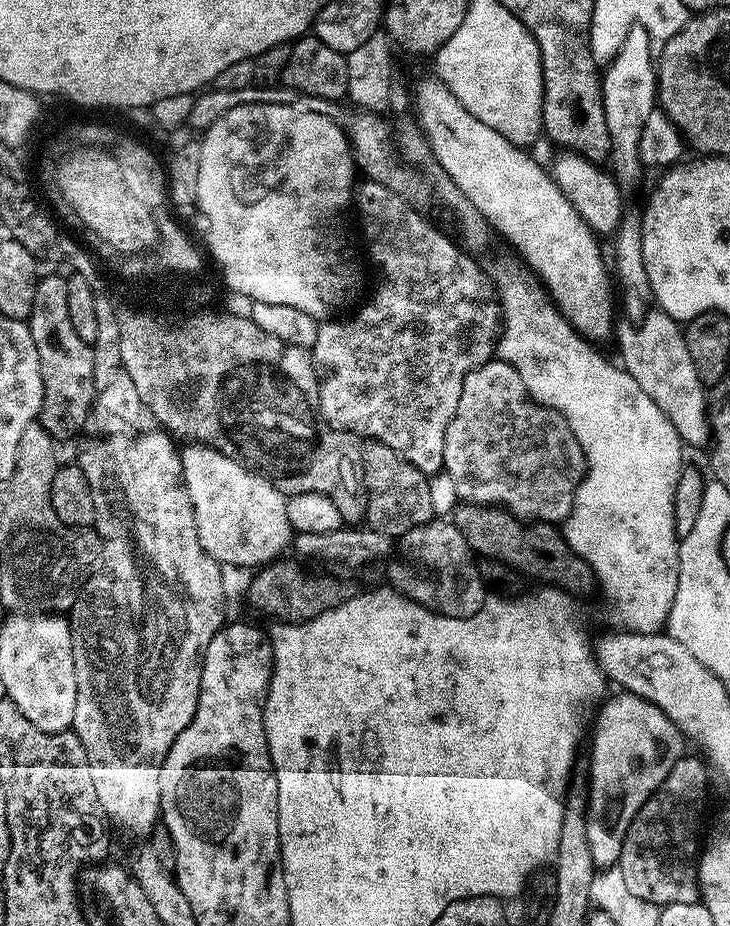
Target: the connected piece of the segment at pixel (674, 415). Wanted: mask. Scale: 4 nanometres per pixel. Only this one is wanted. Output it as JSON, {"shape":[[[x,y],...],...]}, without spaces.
{"shape":[[[659,310],[649,311],[637,325],[623,323],[619,323],[616,328],[616,339],[622,356],[621,367],[653,399],[662,414],[669,418],[670,424],[687,447],[707,447],[713,439],[710,407],[706,404],[706,390],[694,369],[681,325]]]}

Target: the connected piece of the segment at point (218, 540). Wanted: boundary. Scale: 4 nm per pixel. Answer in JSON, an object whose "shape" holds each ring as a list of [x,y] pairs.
{"shape":[[[189,443],[181,451],[184,484],[192,499],[200,545],[221,565],[256,568],[271,565],[293,543],[294,529],[286,514],[284,493],[258,472],[243,468],[218,450],[204,444]]]}

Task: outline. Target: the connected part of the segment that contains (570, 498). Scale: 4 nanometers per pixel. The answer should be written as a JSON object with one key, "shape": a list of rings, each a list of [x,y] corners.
{"shape":[[[493,358],[470,370],[462,382],[458,408],[446,426],[443,471],[453,480],[461,501],[481,506],[499,506],[525,522],[559,525],[572,513],[576,488],[584,478],[582,448],[574,430],[552,408],[544,408],[529,396],[518,370],[506,361]]]}

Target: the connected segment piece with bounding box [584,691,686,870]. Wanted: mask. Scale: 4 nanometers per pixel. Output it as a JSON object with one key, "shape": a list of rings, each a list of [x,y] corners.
{"shape":[[[621,691],[619,695],[599,705],[596,725],[590,728],[592,753],[588,756],[584,833],[592,863],[600,870],[619,861],[630,822],[686,752],[685,737],[658,706],[632,692]]]}

